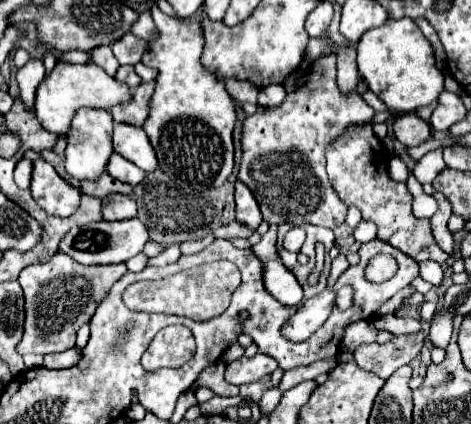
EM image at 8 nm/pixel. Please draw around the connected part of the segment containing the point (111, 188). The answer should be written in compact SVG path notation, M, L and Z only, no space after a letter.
M101 174L97 180L81 180L81 192L87 196L95 196L95 198L105 198L107 194L133 194L133 188L129 184L123 184L115 178L111 178L109 174Z

